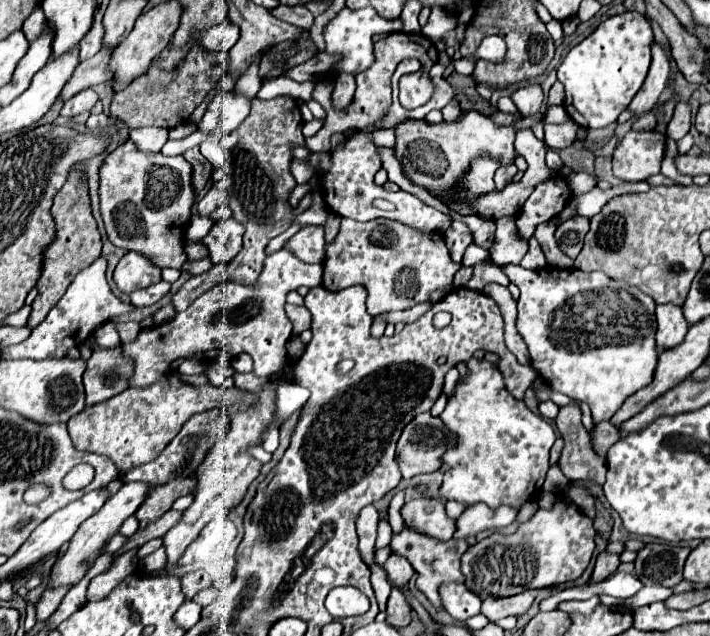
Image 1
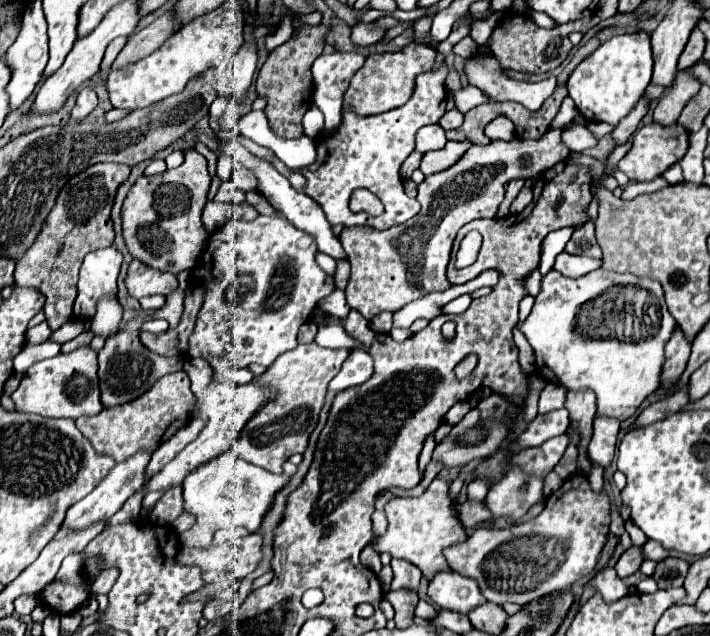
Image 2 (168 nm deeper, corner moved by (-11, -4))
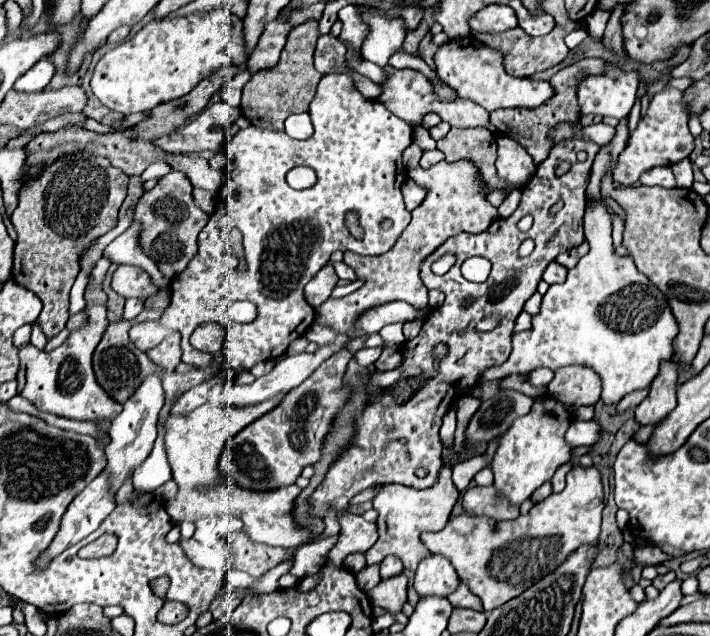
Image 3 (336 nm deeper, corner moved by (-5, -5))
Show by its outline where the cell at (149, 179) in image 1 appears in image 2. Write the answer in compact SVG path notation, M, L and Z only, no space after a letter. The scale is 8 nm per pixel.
M192 147L184 151L184 163L180 167L150 177L140 175L120 211L122 235L130 255L158 271L174 275L184 269L194 269L208 243L208 233L200 221L208 201L208 187L210 175L206 171L206 159Z

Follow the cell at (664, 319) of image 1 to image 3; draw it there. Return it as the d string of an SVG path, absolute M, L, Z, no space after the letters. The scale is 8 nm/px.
M670 360L662 364L662 372L654 378L652 390L634 410L634 420L640 426L654 426L672 412L676 404L676 364Z

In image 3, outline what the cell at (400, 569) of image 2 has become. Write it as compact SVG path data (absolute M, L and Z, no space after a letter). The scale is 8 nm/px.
M386 556L386 558L380 562L380 576L382 576L382 578L396 576L398 572L402 572L402 562L400 562L396 556Z

